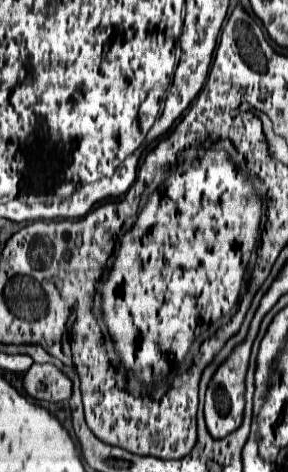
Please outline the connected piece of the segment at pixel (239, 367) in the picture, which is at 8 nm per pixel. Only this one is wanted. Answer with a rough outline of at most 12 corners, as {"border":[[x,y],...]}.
{"border":[[238,347],[206,391],[214,439],[244,419],[250,347]]}

